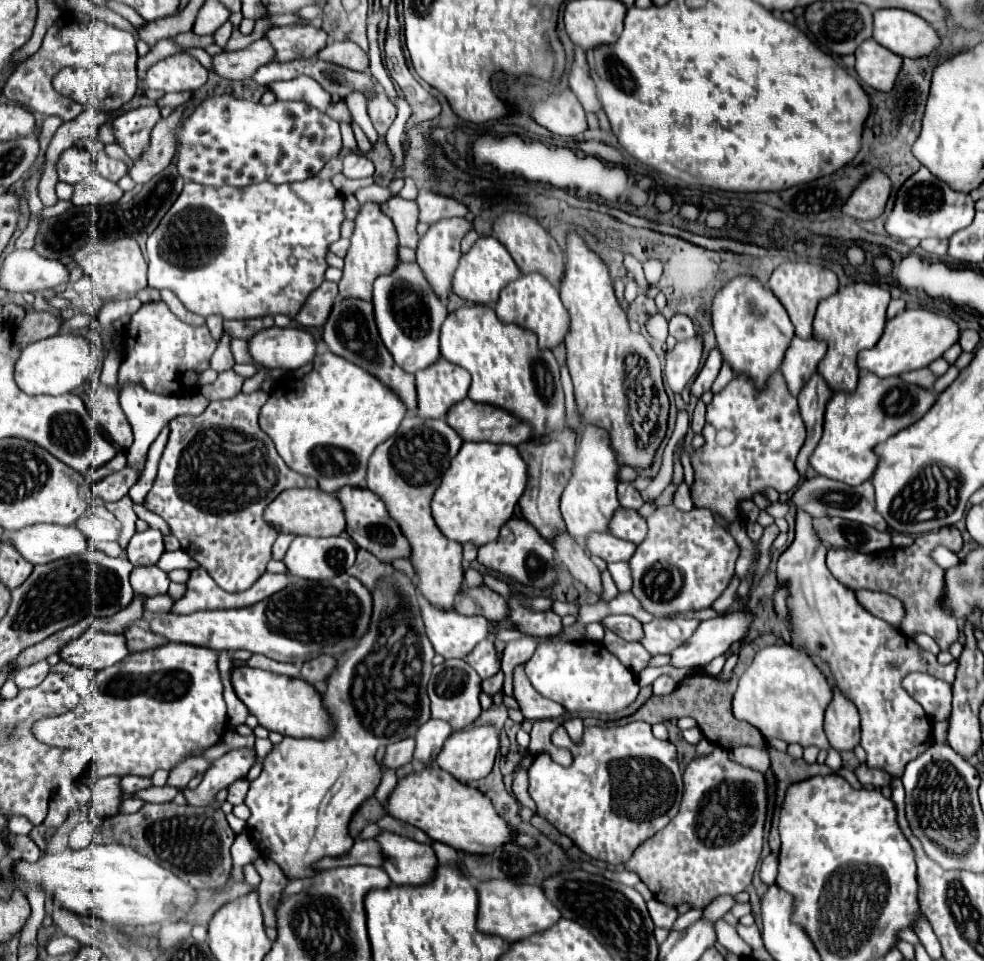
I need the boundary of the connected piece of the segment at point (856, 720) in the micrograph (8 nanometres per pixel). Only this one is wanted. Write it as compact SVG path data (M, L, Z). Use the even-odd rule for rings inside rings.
M806 653L814 665L818 665L818 669L826 675L830 687L832 687L832 701L826 709L826 719L824 719L824 731L828 735L828 741L834 749L838 751L846 751L846 749L854 749L860 743L860 717L858 717L858 709L854 707L854 703L850 703L850 699L846 699L844 691L840 691L834 683L834 677L830 675L830 667L826 667L826 661L818 659L818 655L814 653Z

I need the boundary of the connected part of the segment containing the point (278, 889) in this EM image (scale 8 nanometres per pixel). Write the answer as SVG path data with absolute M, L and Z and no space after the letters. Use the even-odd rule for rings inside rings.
M258 857L258 859L254 861L254 867L256 867L256 871L258 871L260 877L262 877L256 893L258 893L260 907L262 907L264 923L274 929L274 925L276 925L274 911L276 911L276 905L278 905L278 901L280 901L280 893L282 893L282 889L286 887L288 879L286 879L286 875L282 873L282 869L278 867L278 863L274 863L274 861L270 861L270 859Z

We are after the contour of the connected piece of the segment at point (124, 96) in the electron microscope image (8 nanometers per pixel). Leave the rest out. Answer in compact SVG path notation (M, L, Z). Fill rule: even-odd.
M66 11L46 31L42 47L32 57L28 57L26 63L22 63L22 67L18 67L10 75L2 93L8 101L14 101L30 111L38 111L42 115L58 115L64 121L72 121L76 115L80 115L86 109L96 109L106 113L118 111L136 93L136 87L138 87L136 59L138 59L136 39L130 31L122 31L118 27L112 27L88 15ZM64 67L84 67L86 71L90 71L96 89L88 105L78 105L72 99L62 97L54 91L52 77Z

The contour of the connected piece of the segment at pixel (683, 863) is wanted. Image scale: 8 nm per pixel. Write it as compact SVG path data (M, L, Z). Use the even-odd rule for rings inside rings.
M716 747L710 755L696 755L684 769L684 797L680 813L656 835L638 845L632 859L624 863L628 871L640 875L646 887L654 893L660 903L680 905L690 903L696 907L706 907L712 899L720 895L734 895L746 891L752 883L762 847L764 847L764 823L768 809L768 783L762 771L744 767L728 757L728 751Z

